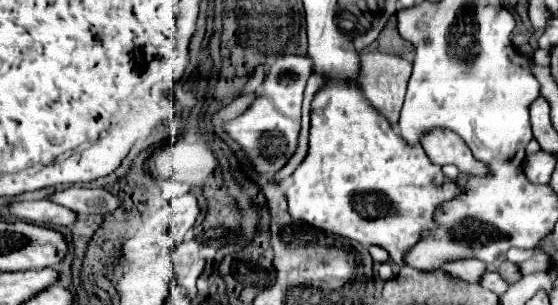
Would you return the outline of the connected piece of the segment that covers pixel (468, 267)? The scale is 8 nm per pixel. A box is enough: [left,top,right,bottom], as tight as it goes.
[440,261,486,285]

